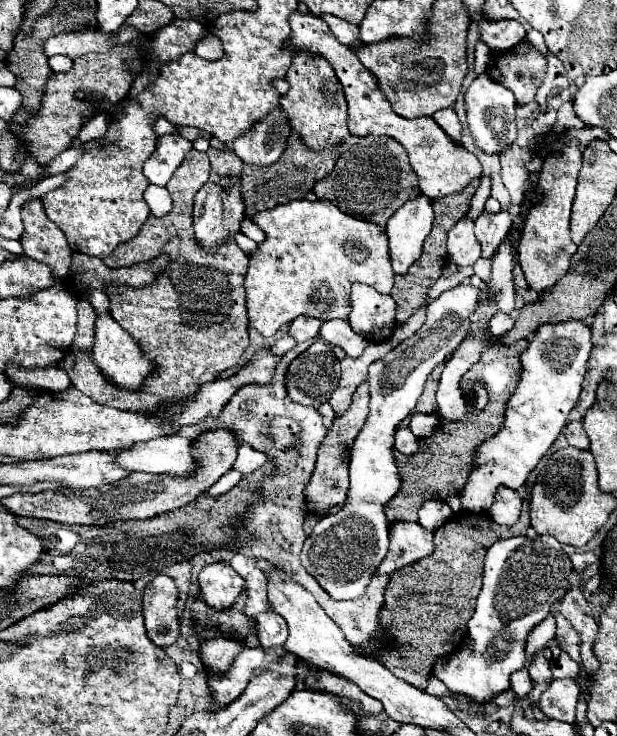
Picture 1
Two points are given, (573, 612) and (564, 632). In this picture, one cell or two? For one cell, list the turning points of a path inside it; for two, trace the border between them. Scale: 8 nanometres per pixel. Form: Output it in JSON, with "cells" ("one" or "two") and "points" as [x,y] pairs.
{"cells":"two","points":[[556,610],[574,626],[579,634],[582,669]]}

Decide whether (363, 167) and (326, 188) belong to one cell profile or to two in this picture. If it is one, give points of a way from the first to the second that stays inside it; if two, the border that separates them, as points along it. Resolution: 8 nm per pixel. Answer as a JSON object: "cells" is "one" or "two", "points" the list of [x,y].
{"cells":"one","points":[[344,179]]}

